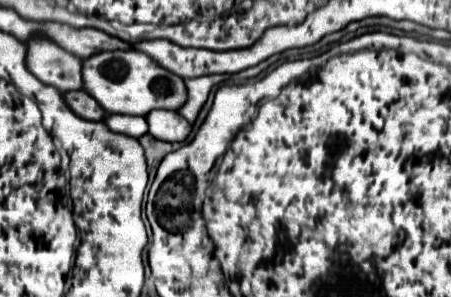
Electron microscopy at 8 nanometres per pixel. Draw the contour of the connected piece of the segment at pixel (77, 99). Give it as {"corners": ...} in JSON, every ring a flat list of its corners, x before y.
{"corners":[[74,90,74,92,66,92,64,94,68,106,72,108,74,114,78,114,80,118,86,118,86,120,94,120,94,122,100,122,106,118,106,112,104,108,100,108,100,104,84,90]]}

